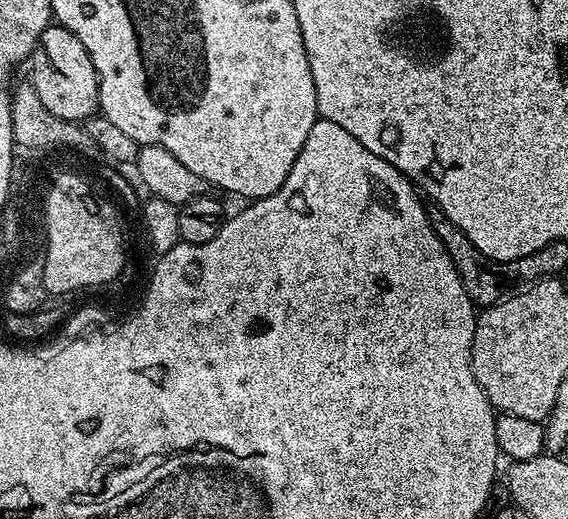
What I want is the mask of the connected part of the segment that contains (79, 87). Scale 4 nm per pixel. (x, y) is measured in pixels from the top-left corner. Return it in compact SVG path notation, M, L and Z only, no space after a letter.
M52 24L45 28L29 59L29 81L37 97L53 116L80 124L86 123L99 110L99 77L85 52L85 44L64 26Z

